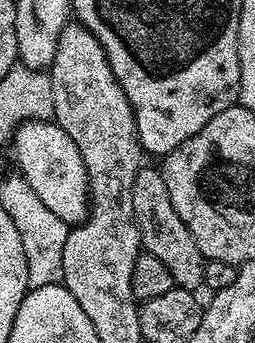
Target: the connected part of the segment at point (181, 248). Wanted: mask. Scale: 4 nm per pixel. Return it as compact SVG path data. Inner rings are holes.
M142 167L138 175L134 175L132 202L143 252L154 255L154 259L159 259L170 270L173 286L191 290L203 286L206 258L201 255L198 243L194 243L194 235L186 231L186 223L182 223L178 211L174 211L170 191L166 191L166 179L159 168Z

